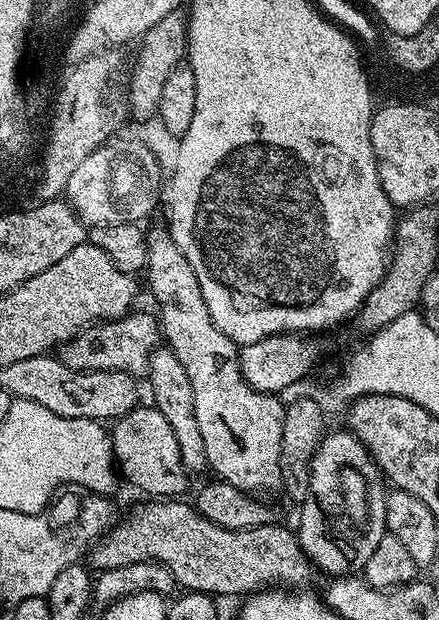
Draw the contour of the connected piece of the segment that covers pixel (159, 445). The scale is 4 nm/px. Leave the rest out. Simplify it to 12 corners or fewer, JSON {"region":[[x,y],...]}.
{"region":[[153,404],[113,423],[121,477],[170,500],[188,472],[172,424]]}

